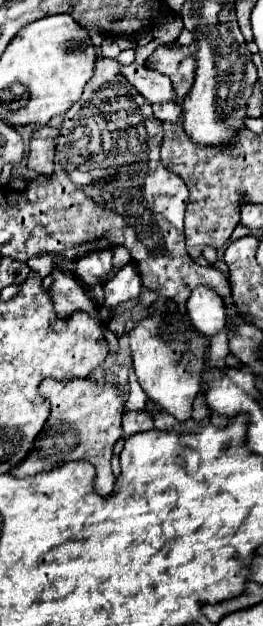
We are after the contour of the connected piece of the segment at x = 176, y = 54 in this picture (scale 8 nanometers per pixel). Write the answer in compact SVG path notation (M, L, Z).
M174 44L170 50L164 46L158 46L146 60L146 66L152 70L158 70L162 74L166 74L176 90L176 102L180 104L184 100L184 96L188 94L188 90L194 84L194 58L188 46L180 46Z

